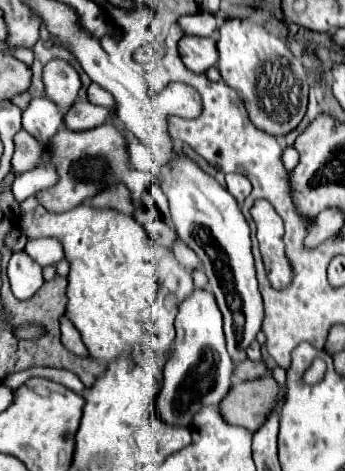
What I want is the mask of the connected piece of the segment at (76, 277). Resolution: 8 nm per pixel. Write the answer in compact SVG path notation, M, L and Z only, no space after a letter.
M32 196L20 202L20 228L28 238L56 238L70 264L66 316L82 334L92 358L110 362L116 356L146 348L170 352L174 318L184 298L194 292L192 274L182 268L168 248L150 246L148 234L132 218L110 208L78 204L68 212L48 212Z

